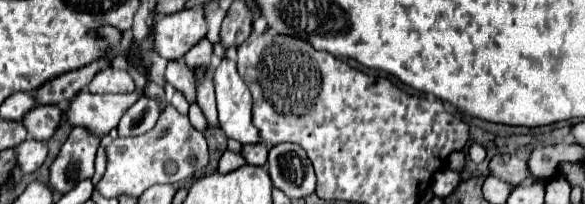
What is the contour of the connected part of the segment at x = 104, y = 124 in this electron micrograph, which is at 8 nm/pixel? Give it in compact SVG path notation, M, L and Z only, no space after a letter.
M142 85L134 89L134 93L118 93L118 95L92 95L78 93L70 101L68 121L74 127L86 127L94 135L108 135L120 121L120 117L144 95Z

